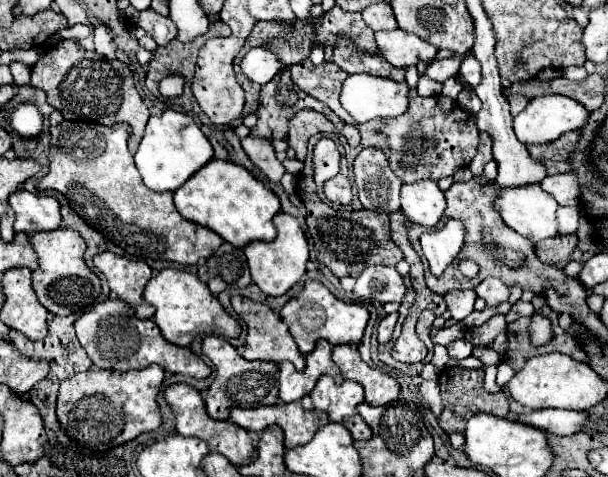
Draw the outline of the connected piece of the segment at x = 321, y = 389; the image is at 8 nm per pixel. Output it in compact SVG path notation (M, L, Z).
M323 375L311 391L315 409L325 411L329 421L345 425L353 439L371 439L371 429L357 413L357 405L363 401L363 387L355 381L343 381L337 385L329 375Z

